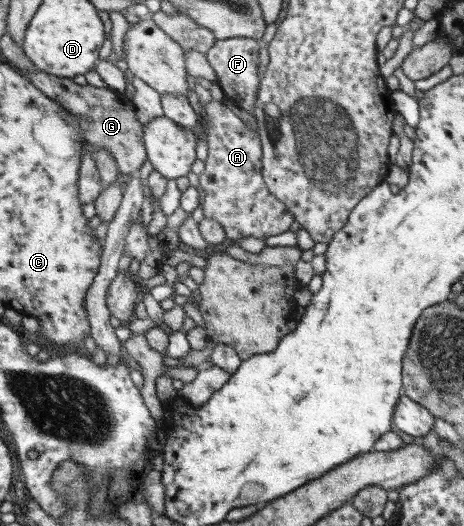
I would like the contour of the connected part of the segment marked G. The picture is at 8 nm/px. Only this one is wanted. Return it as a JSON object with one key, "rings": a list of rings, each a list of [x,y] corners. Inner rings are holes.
{"rings":[[[40,69],[35,74],[26,72],[26,77],[46,97],[59,103],[76,120],[78,128],[83,131],[85,141],[96,148],[103,147],[109,151],[116,162],[120,175],[138,173],[147,159],[144,145],[144,130],[142,123],[136,118],[135,109],[126,105],[122,99],[108,87],[99,88],[90,84],[76,84],[73,78],[58,77]]]}

